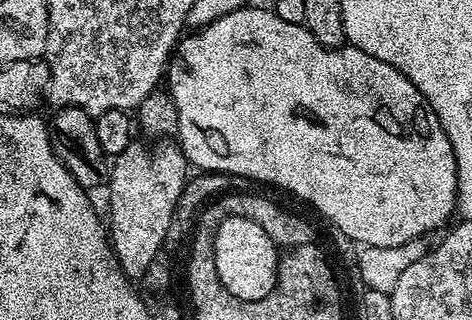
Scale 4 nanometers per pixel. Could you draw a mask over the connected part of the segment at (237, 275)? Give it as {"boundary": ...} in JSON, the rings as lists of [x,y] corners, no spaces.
{"boundary":[[[229,216],[227,220],[223,220],[216,233],[215,257],[221,284],[229,289],[229,293],[233,293],[233,297],[241,301],[261,301],[261,297],[269,297],[269,293],[275,288],[275,278],[279,275],[280,252],[269,234],[256,222],[239,216]]]}

